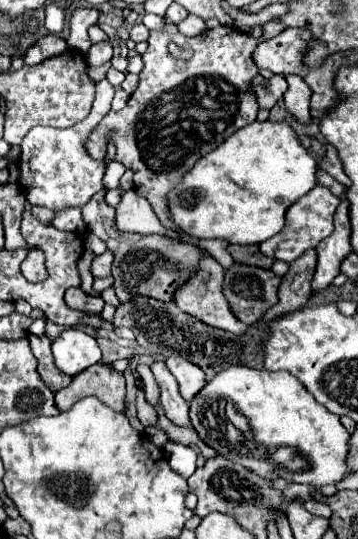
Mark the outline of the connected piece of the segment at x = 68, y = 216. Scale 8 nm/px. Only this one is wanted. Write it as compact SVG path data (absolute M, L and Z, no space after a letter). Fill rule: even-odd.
M72 207L72 209L68 209L68 211L56 213L56 219L52 221L52 225L54 225L56 229L60 229L60 231L72 231L72 233L78 233L78 235L82 235L82 233L86 231L78 207Z

